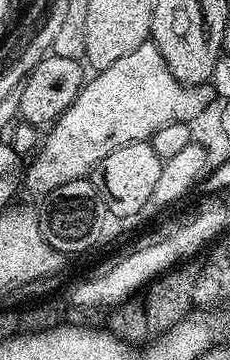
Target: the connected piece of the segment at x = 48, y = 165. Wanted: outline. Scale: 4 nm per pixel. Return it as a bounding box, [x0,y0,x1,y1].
[27,41,209,197]

